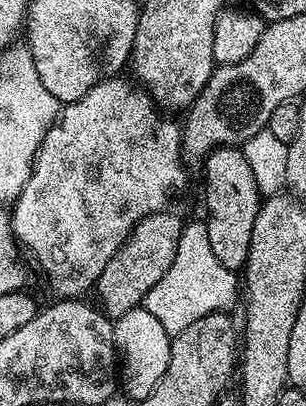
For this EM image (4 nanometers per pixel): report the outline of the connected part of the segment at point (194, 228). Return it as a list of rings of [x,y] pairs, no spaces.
[[[200,220],[189,221],[182,229],[171,268],[146,293],[144,308],[164,324],[167,334],[173,336],[188,328],[200,316],[232,309],[230,307],[236,302],[236,294],[240,292],[236,278],[235,271],[224,268],[213,255],[206,224]]]

